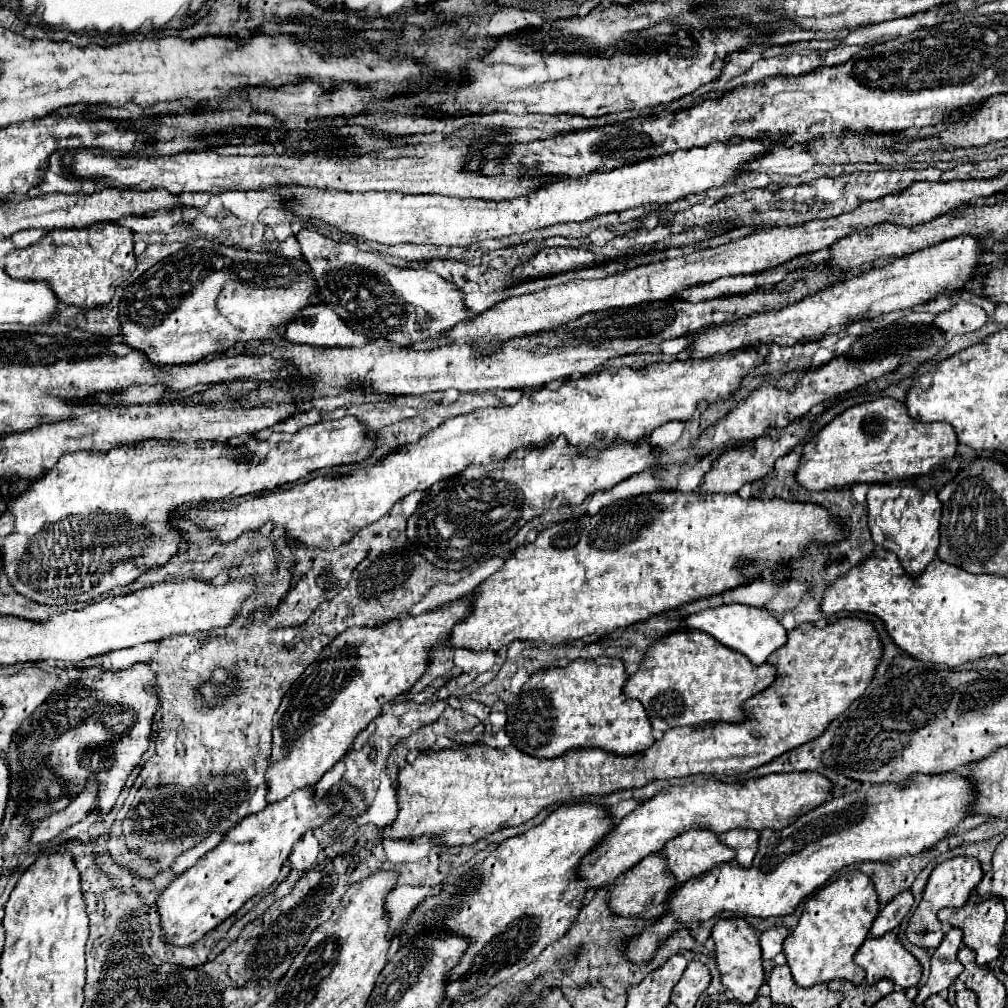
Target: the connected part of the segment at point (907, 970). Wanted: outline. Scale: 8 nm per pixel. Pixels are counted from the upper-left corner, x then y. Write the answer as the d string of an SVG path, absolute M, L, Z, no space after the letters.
M895 933L867 939L859 947L855 963L865 969L869 985L875 985L879 979L891 979L895 985L909 989L921 979L921 963L901 945Z

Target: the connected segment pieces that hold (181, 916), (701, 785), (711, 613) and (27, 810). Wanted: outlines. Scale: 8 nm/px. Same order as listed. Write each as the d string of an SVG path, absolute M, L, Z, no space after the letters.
M299 789L287 799L267 805L261 813L239 821L213 851L203 855L157 897L155 907L163 939L171 945L185 947L235 915L251 897L277 881L281 865L301 835L329 821L345 805L339 797L333 797L331 803L325 799L315 801L311 789Z
M773 773L771 777L747 779L739 783L721 783L715 777L703 777L685 785L663 787L651 799L633 809L621 823L611 827L597 847L581 859L577 877L587 879L587 887L607 887L621 873L635 867L643 857L659 853L669 839L675 839L689 829L709 829L713 833L725 833L739 827L781 831L807 811L819 807L829 793L829 781L819 773Z
M741 603L721 605L721 607L705 609L701 613L693 613L693 615L683 619L681 627L683 629L699 629L699 631L705 631L705 633L713 635L723 645L747 655L749 661L755 663L755 665L763 665L773 651L781 649L787 643L785 627L767 609L749 607L749 605L741 605Z
M135 663L123 671L103 671L83 679L75 679L59 691L53 691L47 701L39 705L39 709L35 709L35 713L31 713L31 717L27 717L27 721L19 725L5 755L11 775L9 799L15 803L11 815L21 817L23 823L35 827L39 821L69 807L71 799L77 797L87 779L99 783L99 801L95 803L93 811L97 811L99 815L109 813L115 807L127 777L149 747L153 715L159 709L159 697L147 695L145 691L145 687L153 681L155 671L151 669L151 665Z

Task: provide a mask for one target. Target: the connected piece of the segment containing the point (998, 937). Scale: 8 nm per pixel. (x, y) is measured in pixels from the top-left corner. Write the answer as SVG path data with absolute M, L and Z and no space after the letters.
M991 897L983 903L977 903L975 907L965 905L963 909L941 909L939 911L939 921L949 923L951 927L959 927L963 931L963 943L977 953L977 963L979 965L987 965L1001 955L1001 941L1003 941L1005 921L1007 921L1007 911L1005 911L1003 899Z

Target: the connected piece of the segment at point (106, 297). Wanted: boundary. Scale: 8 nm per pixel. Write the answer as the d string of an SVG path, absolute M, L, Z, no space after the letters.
M95 223L87 229L53 229L37 245L11 251L3 265L13 279L49 283L61 303L81 309L105 307L113 299L115 289L135 271L133 235L117 223Z

